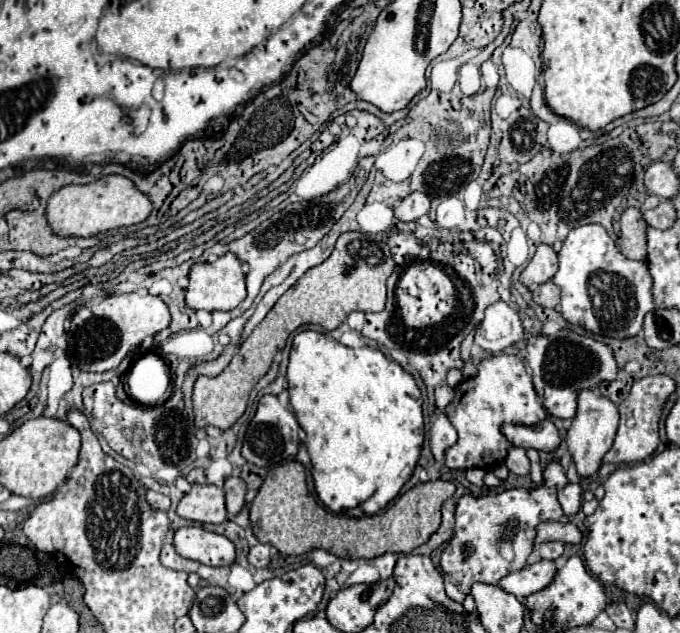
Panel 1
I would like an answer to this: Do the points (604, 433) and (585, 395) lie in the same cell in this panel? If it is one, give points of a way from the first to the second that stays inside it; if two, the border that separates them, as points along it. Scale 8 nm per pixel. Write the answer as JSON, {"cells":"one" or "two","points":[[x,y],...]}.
{"cells":"one","points":[[607,414]]}

